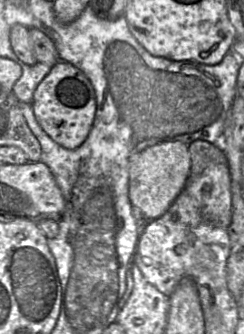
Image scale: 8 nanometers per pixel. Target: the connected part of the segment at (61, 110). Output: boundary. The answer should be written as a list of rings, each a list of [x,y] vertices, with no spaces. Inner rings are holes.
[[[59,61],[34,91],[31,107],[43,131],[59,146],[74,150],[83,144],[91,130],[96,112],[95,92],[82,71]]]

